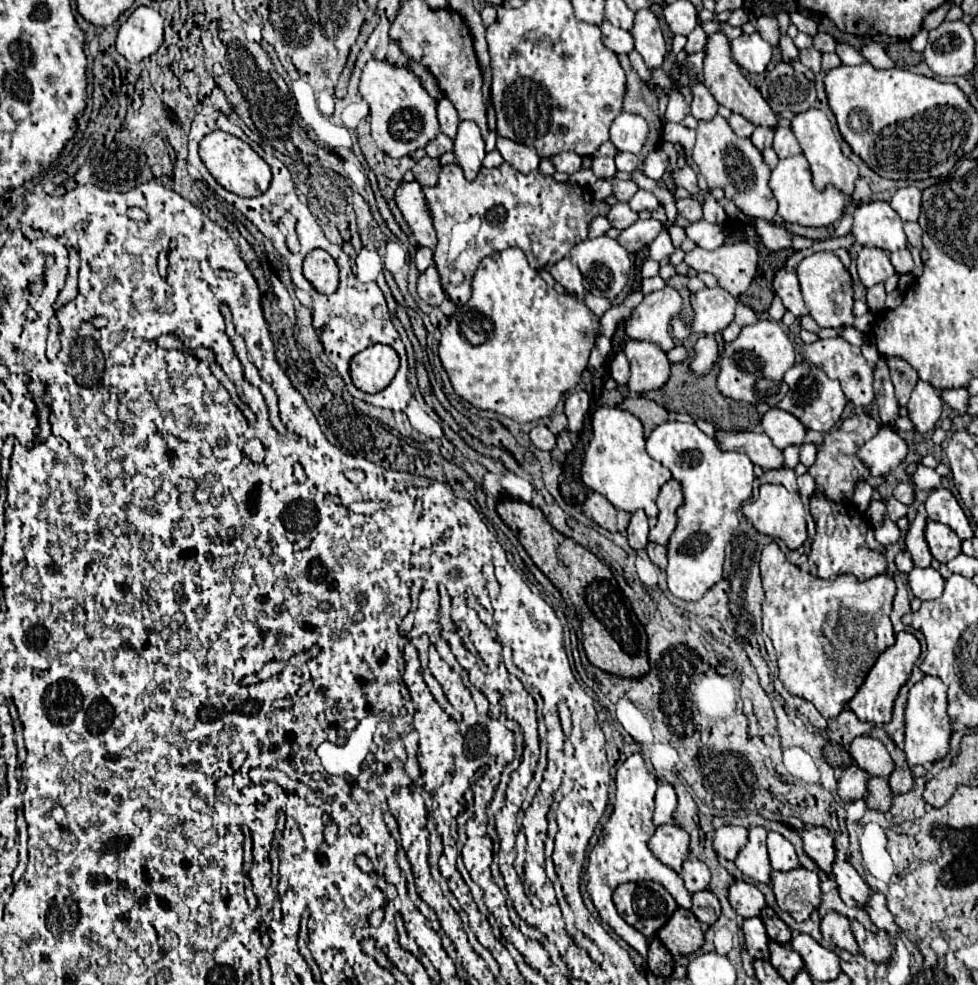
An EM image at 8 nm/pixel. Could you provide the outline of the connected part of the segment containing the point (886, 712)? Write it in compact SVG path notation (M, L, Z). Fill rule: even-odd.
M898 633L896 635L896 643L892 647L888 647L878 657L878 661L874 663L874 667L868 671L868 675L866 675L860 691L850 701L850 709L856 713L856 717L860 721L870 721L874 725L890 723L894 699L896 699L900 687L908 681L908 677L912 673L912 665L914 665L914 661L918 657L920 657L920 643L916 641L916 637L910 635L910 633Z

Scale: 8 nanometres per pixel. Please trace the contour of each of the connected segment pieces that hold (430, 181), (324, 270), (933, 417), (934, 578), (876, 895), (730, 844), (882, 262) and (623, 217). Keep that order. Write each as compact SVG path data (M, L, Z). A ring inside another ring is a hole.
M424 157L420 161L416 161L414 169L414 179L422 185L422 187L432 187L438 183L438 173L440 173L440 163L438 159L432 159L432 157Z
M314 249L304 259L304 277L312 283L318 293L334 293L338 287L338 267L334 259L322 251Z
M918 381L908 401L908 417L914 429L918 433L932 431L936 421L940 419L940 413L942 413L942 399L936 393L936 389L926 381Z
M914 567L910 571L910 589L912 589L914 597L918 597L920 601L932 601L942 595L944 579L932 567L928 567L928 569Z
M872 891L872 899L868 899L868 907L864 907L864 909L866 909L866 913L872 919L872 923L878 929L888 931L890 935L898 933L898 927L896 927L896 923L892 919L892 913L886 907L886 897L880 891Z
M722 825L714 831L714 851L722 857L726 857L728 861L732 861L738 851L744 847L748 839L748 829L746 827L738 827L738 825Z
M862 249L856 257L858 263L858 277L864 283L864 287L874 287L878 283L884 283L888 277L892 277L896 271L888 259L888 253L882 249Z
M616 203L614 207L610 207L610 211L608 211L606 219L610 221L610 225L612 225L612 227L616 227L616 229L620 229L620 231L622 231L622 229L630 227L630 225L638 219L638 213L636 213L636 211L632 211L628 203Z

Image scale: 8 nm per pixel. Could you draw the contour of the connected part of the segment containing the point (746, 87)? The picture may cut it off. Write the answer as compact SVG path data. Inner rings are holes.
M714 33L708 39L706 45L706 59L704 59L704 85L710 89L710 93L714 95L714 99L728 107L732 113L738 113L742 117L746 117L752 125L760 125L760 127L778 127L778 115L768 107L768 101L760 95L760 91L756 87L752 87L746 77L740 73L736 61L730 55L730 43L726 39L724 33Z

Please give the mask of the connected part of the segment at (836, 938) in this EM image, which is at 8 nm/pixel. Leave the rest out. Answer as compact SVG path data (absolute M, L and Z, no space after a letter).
M830 911L822 917L822 923L820 923L820 929L822 929L822 937L828 945L836 945L840 949L846 949L850 951L852 955L858 953L858 945L856 945L856 939L850 931L850 921L836 913L836 911Z

